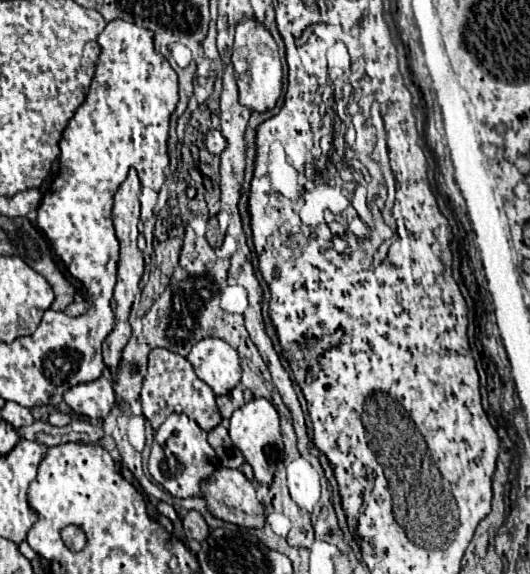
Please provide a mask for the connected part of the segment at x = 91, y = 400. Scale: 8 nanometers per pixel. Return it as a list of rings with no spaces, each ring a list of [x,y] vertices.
[[[104,376],[92,382],[76,384],[64,392],[64,402],[88,418],[106,418],[116,402],[112,382]]]

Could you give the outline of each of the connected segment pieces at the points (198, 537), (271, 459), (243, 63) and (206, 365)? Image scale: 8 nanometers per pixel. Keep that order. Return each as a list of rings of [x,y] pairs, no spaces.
[[[196,510],[186,512],[184,518],[182,518],[182,524],[184,524],[184,532],[186,532],[188,540],[202,542],[208,536],[208,524],[204,522],[202,514],[196,512]]]
[[[252,398],[244,406],[240,406],[230,418],[230,438],[244,454],[246,462],[254,470],[254,478],[260,484],[270,484],[274,478],[274,470],[278,460],[282,458],[282,434],[280,434],[280,416],[274,404],[268,398]]]
[[[248,20],[236,26],[232,64],[236,70],[236,82],[240,90],[240,104],[252,112],[268,112],[276,106],[282,94],[282,64],[278,46],[270,32],[256,20]]]
[[[202,338],[188,354],[196,376],[204,380],[216,396],[230,392],[240,382],[240,360],[238,352],[220,338]]]

